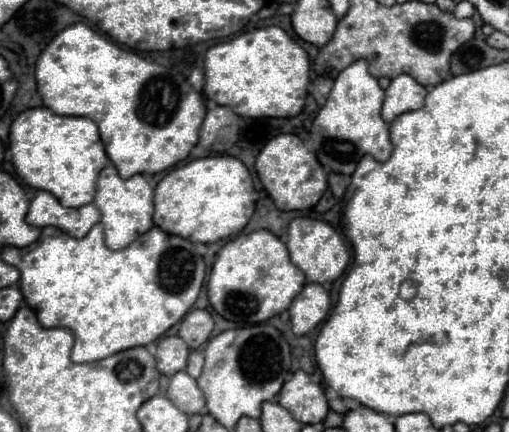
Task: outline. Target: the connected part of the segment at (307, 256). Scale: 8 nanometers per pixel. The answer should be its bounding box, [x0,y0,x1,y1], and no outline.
[284,217,351,283]

